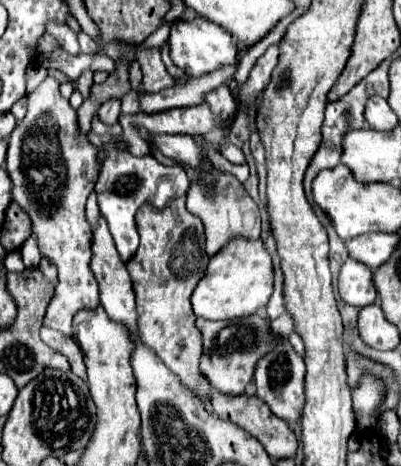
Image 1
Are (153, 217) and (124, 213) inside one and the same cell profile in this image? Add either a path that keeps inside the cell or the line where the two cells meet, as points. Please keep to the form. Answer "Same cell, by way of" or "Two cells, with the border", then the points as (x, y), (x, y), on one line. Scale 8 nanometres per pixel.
Two cells, with the border (126, 263), (134, 256), (139, 246), (139, 234), (135, 223), (137, 211), (147, 203), (163, 208), (174, 198), (187, 195)

